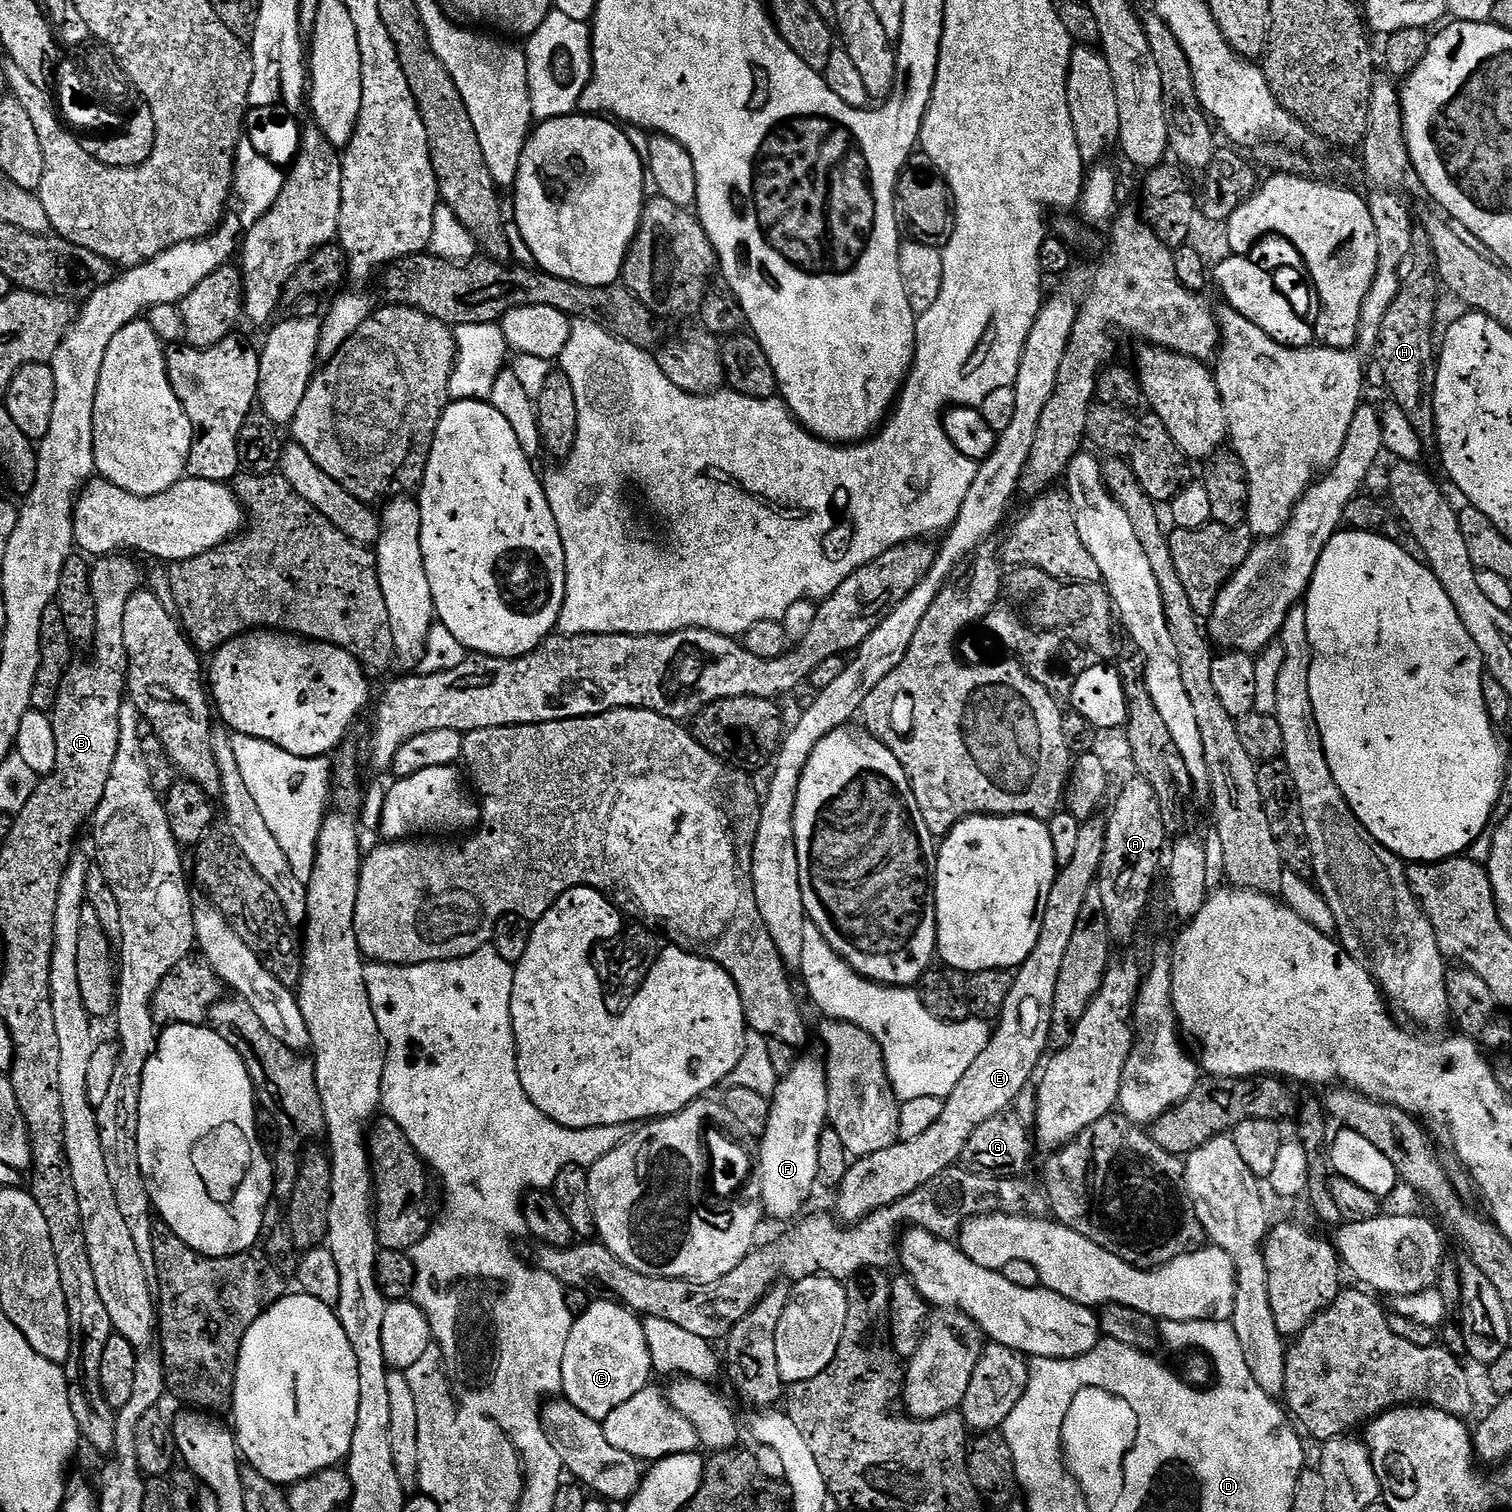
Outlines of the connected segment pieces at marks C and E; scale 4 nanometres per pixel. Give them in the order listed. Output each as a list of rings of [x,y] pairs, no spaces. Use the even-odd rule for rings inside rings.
[[[596,1298],[584,1313],[572,1321],[572,1329],[566,1338],[566,1354],[562,1354],[562,1396],[582,1414],[595,1420],[604,1421],[610,1410],[618,1410],[622,1402],[630,1402],[634,1394],[649,1387],[651,1376],[654,1376],[650,1350],[644,1334],[644,1323],[637,1313],[611,1298]]]
[[[1091,818],[1081,823],[1074,858],[1057,871],[1054,886],[1050,886],[1050,898],[1046,898],[1046,914],[1042,914],[1038,943],[1034,945],[1034,950],[1030,950],[1030,958],[1015,969],[1010,994],[1006,994],[1006,1006],[1002,1006],[1002,1014],[998,1017],[990,1042],[986,1050],[970,1062],[970,1070],[962,1074],[958,1086],[954,1086],[951,1094],[944,1097],[942,1114],[938,1114],[934,1126],[918,1134],[918,1138],[900,1140],[886,1150],[859,1157],[849,1167],[834,1196],[835,1215],[845,1225],[855,1226],[872,1212],[889,1208],[894,1202],[906,1198],[906,1194],[930,1182],[930,1178],[942,1174],[942,1170],[953,1167],[963,1157],[970,1134],[974,1134],[982,1122],[990,1122],[990,1118],[1007,1113],[1015,1105],[1018,1094],[1033,1083],[1045,1059],[1044,1051],[1050,1048],[1058,973],[1062,970],[1070,937],[1074,935],[1074,926],[1078,926],[1078,914],[1082,914],[1082,906],[1086,906],[1086,898],[1097,883],[1107,833],[1103,819]]]

